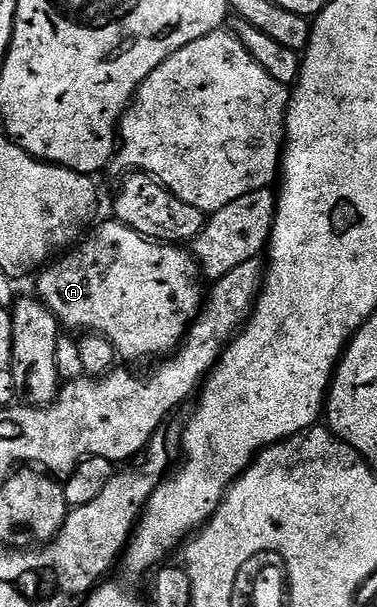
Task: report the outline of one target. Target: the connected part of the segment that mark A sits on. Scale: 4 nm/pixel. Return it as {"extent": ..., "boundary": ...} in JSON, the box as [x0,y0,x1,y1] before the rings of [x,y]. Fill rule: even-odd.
{"extent":[36,220,203,362],"boundary":[[[116,220],[103,223],[91,234],[56,260],[50,261],[36,275],[36,297],[64,329],[65,326],[69,329],[66,331],[81,330],[104,337],[116,350],[118,359],[141,362],[144,358],[161,360],[172,355],[184,342],[185,333],[203,305],[203,278],[192,253],[177,244],[162,244],[144,238],[139,232]]]}

